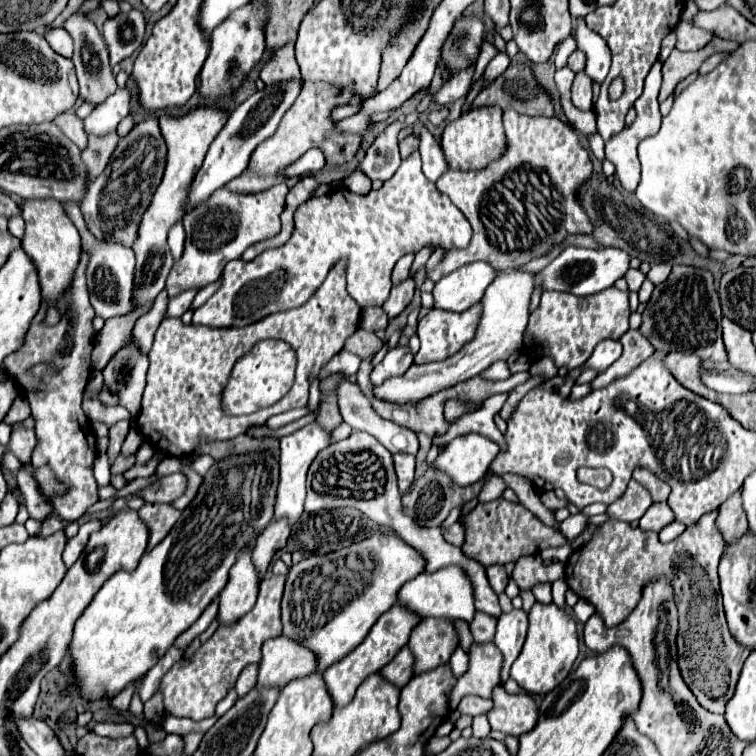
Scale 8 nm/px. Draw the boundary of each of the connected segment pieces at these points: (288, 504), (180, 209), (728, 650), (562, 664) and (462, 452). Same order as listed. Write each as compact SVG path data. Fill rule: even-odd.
M312 422L298 432L286 436L280 440L280 484L278 484L278 498L276 498L276 512L274 520L280 516L288 516L290 524L294 524L302 510L304 510L304 498L306 498L306 472L316 458L316 454L332 444L332 436L328 430L324 430L320 424Z
M198 106L178 118L172 118L166 114L160 116L160 130L168 144L168 164L166 164L164 178L156 190L156 196L152 198L148 212L144 214L144 220L140 224L140 236L134 244L134 252L136 252L136 292L134 292L134 296L136 296L138 306L152 302L164 288L166 276L170 272L170 268L164 268L166 234L178 220L182 220L186 202L188 202L190 184L192 184L196 172L200 170L204 154L206 154L208 146L212 144L216 132L220 132L224 128L228 118L230 118L228 110L212 108L212 106Z
M718 512L704 514L698 524L688 526L668 544L660 544L654 532L632 528L620 520L608 520L596 528L588 544L572 552L566 564L566 582L580 598L592 602L596 612L602 616L604 626L612 628L628 618L636 608L640 592L652 576L668 574L672 578L680 614L680 672L692 694L706 710L724 714L728 700L734 696L742 664L750 652L734 640L726 624L718 580L718 562L724 552L724 538L716 526L716 516Z
M534 604L530 610L530 628L520 656L510 668L510 678L530 694L544 696L554 690L572 670L578 656L578 636L572 616L556 604Z
M462 434L454 438L446 450L434 460L440 468L460 486L470 486L482 480L500 448L482 434Z

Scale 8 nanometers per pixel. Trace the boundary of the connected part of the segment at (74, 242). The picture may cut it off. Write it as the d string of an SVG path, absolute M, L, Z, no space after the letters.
M52 198L24 200L22 218L26 222L22 248L38 268L44 300L54 302L68 290L68 284L72 284L72 272L76 270L76 264L80 260L80 234L72 220L66 216L62 204Z

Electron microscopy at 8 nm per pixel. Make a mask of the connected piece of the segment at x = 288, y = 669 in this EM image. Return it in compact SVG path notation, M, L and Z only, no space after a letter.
M288 636L270 638L262 646L262 662L260 662L260 676L256 688L280 686L284 688L290 680L302 678L316 670L318 658L312 650L290 640Z

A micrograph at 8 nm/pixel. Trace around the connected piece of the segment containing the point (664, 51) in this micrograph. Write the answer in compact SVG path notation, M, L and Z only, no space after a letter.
M670 32L664 40L662 40L662 48L660 48L660 54L658 54L658 60L664 62L668 58L668 54L674 50L674 44L676 44L676 34Z

